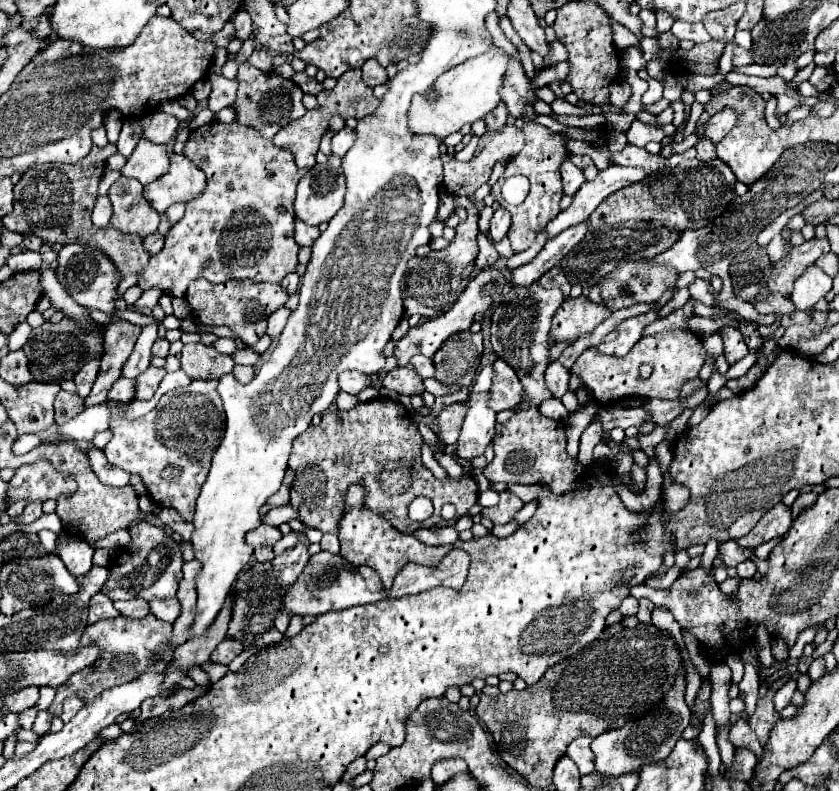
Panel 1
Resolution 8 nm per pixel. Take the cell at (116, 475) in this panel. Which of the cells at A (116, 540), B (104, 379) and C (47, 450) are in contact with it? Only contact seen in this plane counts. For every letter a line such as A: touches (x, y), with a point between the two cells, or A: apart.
A: apart
B: apart
C: touches (97, 475)

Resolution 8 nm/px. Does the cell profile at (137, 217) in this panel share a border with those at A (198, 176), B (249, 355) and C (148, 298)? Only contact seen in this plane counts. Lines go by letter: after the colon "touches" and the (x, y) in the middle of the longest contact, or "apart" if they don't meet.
A: touches (148, 201)
B: apart
C: apart

